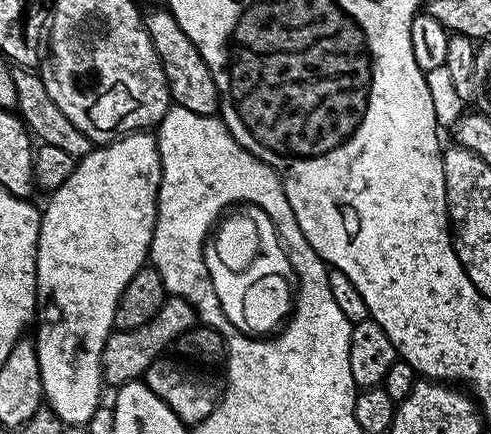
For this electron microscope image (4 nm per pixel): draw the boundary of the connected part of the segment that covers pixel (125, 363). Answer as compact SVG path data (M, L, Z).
M167 295L161 309L145 325L137 325L128 331L112 330L105 341L105 349L101 357L104 384L122 385L142 380L146 376L149 365L164 354L163 351L175 338L186 336L187 332L197 323L197 307L182 299L179 295Z

